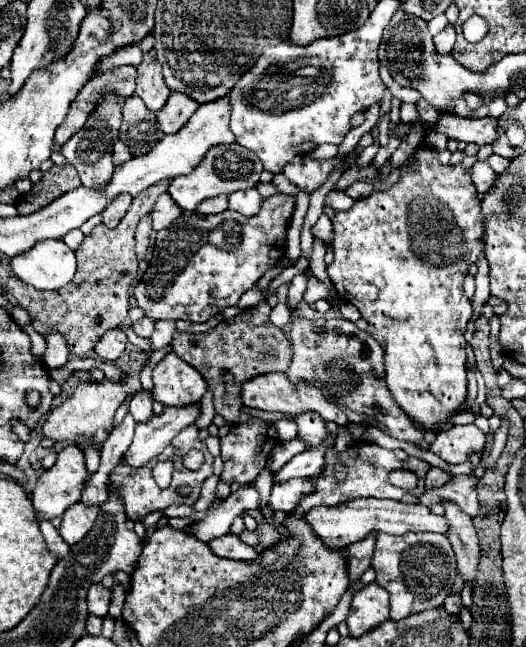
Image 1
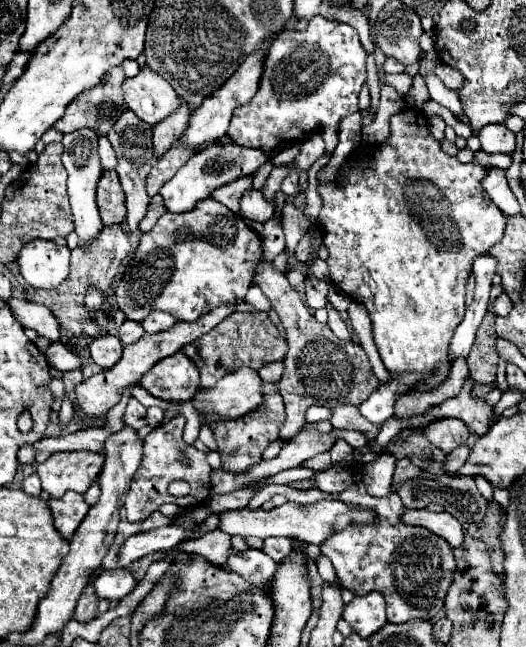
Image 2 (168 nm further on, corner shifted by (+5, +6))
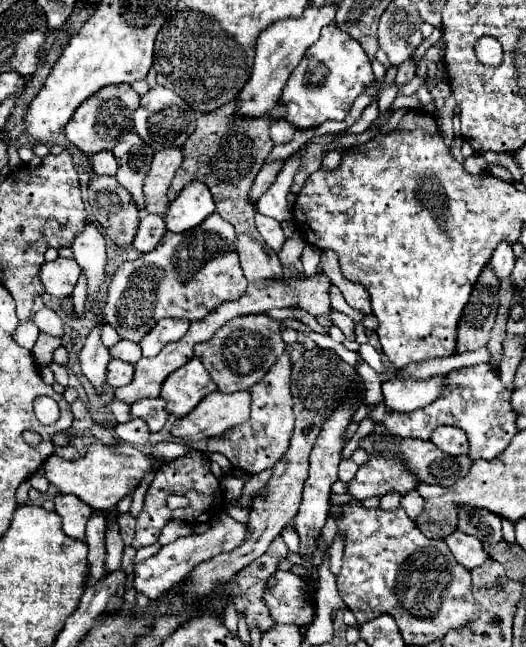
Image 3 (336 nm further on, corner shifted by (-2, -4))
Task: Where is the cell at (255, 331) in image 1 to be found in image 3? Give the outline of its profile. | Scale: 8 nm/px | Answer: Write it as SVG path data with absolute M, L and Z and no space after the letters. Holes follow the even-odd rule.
M258 313L242 315L224 323L212 339L194 345L194 355L200 357L206 371L218 385L218 391L236 393L258 383L268 373L268 367L272 367L272 363L276 363L276 359L284 353L284 349L286 345L280 337L280 323L266 313Z

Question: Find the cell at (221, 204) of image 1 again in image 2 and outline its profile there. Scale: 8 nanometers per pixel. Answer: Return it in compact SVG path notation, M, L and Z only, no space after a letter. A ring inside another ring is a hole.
M243 177L241 181L233 181L221 189L215 189L211 193L211 199L223 203L225 207L229 207L231 211L239 211L239 199L241 199L241 193L245 193L245 189L251 189L251 177Z

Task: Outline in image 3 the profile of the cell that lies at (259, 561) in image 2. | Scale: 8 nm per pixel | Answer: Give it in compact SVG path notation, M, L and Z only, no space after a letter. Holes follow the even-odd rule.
M278 571L270 579L264 601L276 623L308 627L314 621L314 597L308 595L308 583L290 571Z

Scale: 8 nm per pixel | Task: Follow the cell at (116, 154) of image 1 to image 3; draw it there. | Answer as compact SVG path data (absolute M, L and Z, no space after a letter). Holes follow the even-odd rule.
M100 151L96 155L92 155L92 171L94 175L116 175L118 163L116 157L112 155L112 151Z

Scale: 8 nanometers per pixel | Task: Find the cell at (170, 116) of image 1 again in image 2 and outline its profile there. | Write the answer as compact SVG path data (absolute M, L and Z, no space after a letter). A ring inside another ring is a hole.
M181 101L179 109L175 109L173 113L169 113L163 121L159 121L153 127L153 149L155 149L155 157L161 157L175 141L175 137L179 137L185 131L185 125L189 121L189 105L185 101Z

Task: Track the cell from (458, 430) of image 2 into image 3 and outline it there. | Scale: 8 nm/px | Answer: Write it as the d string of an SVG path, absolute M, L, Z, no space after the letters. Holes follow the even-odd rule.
M436 427L430 441L448 455L468 453L468 439L462 429L456 427Z

